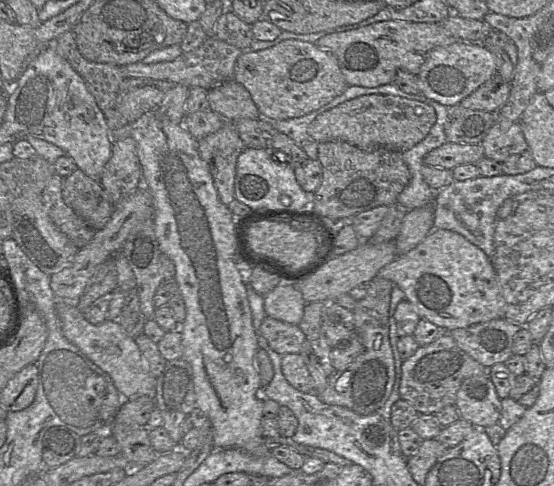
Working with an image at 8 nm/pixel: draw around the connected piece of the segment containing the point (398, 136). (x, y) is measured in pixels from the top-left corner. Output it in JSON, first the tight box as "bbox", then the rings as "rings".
{"bbox":[308,94,436,152],"rings":[[[368,94],[341,103],[314,119],[308,127],[309,140],[317,143],[344,141],[362,150],[386,148],[405,152],[421,142],[436,122],[433,107],[399,96]]]}

